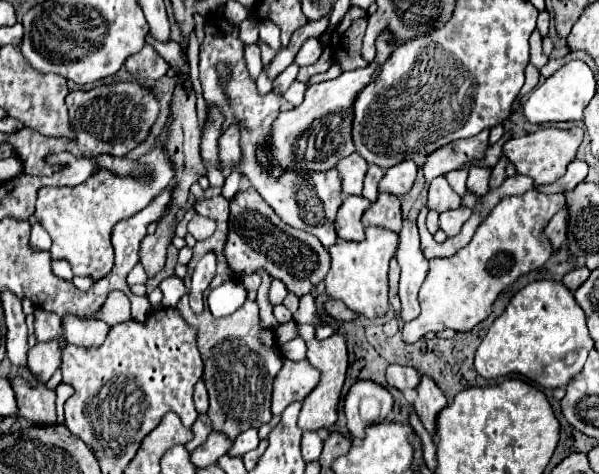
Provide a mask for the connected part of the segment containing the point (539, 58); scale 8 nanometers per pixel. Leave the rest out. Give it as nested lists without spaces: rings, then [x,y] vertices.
[[[535,30],[531,34],[531,64],[537,68],[537,70],[541,70],[545,64],[547,64],[547,56],[543,54],[543,50],[541,50],[541,34],[539,34],[539,30]]]

